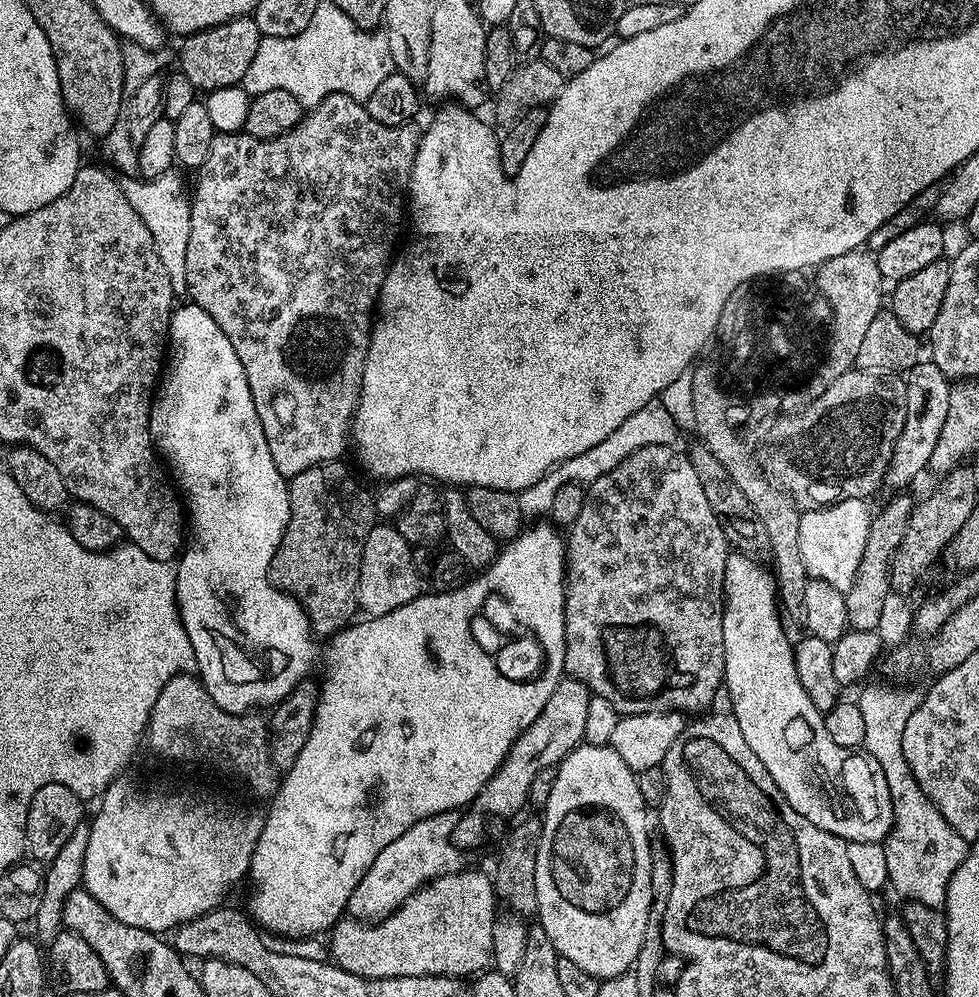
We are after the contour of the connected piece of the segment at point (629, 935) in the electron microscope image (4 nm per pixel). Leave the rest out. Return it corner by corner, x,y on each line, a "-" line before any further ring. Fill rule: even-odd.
587,742
581,743
580,747
575,748
572,752
568,753
563,760
560,761
556,768
556,777
554,778
554,787
550,789
550,798
546,802
546,806
542,810
541,826
541,840
537,848
537,908
536,912
540,920
538,920
539,927
546,930
546,938
550,938
550,942
554,942
556,947
557,956
565,956
570,958
570,962
575,962
577,966
582,966
582,970
586,970
590,974
597,976
600,981
612,979
615,976
622,975
624,972
629,971
633,967
635,959
638,958
638,950
642,950
642,942
646,934
646,926
650,918
650,906
652,905
652,850
653,845
648,844
648,812
644,809
644,792
640,789
637,773
630,770
630,766
626,766
626,762
622,762
622,758
618,758
618,754
608,744
590,744

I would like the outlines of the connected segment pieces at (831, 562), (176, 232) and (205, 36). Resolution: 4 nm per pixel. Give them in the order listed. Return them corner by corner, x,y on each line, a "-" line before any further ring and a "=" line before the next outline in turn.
843,500
824,508
801,511
799,545
802,563
811,579
830,582
830,586
841,590
852,585
854,574
858,574
858,562
862,562
862,553
866,550
866,538
870,538
873,513
868,512
868,506
863,500
=
179,171
163,172
151,178
128,178
122,187
126,194
126,202
138,210
138,218
146,222
146,230
154,238
154,250
158,250
158,259
166,266
166,274
170,274
173,293
180,294
187,289
186,282
186,246
190,246
190,218
192,206
190,192
184,189
184,182
=
251,15
239,16
222,22
213,28
207,28
193,36
183,37
184,44
178,48
178,68
196,90
207,94
214,90
237,87
243,81
250,62
254,62
254,53
258,50
260,31

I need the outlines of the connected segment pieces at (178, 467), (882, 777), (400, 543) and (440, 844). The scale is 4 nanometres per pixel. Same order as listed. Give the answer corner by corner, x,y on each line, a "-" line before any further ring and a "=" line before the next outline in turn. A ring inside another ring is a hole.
185,302
173,311
168,338
170,359
158,384
158,398
152,402
150,434
170,472
172,467
171,475
174,480
176,475
175,483
186,501
186,543
175,565
176,605
186,638
194,646
200,683
222,710
243,714
259,709
259,704
275,706
285,700
311,673
308,671
316,660
318,640
304,607
268,579
272,553
266,548
264,552
264,532
286,530
290,518
288,480
278,474
274,458
270,458
242,362
238,362
230,338
222,334
222,326
202,306
=
735,550
729,551
726,558
724,617
722,618
722,642
724,643
723,687
726,692
728,688
728,700
732,703
730,714
738,722
738,727
742,730
742,738
746,738
750,750
754,750
754,754
758,754
758,762
762,762
762,766
766,766
766,770
770,770
770,778
774,778
778,790
782,790
786,802
790,802
790,806
794,806
794,810
798,810
798,814
802,814
802,818
806,818
806,822
814,822
814,826
818,826
835,836
841,836
847,841
881,842
892,830
892,799
890,798
890,786
886,786
886,774
882,774
882,766
878,766
878,762
873,756
868,755
867,751
843,748
838,746
838,742
834,742
834,738
830,738
830,733
826,730
824,713
816,709
814,702
810,700
810,694
806,694
806,690
802,688
802,682
798,682
798,670
794,666
794,654
792,653
793,645
790,640
788,644
788,636
784,633
783,622
785,623
785,621
782,619
781,609
778,607
776,577
765,565
763,568
756,560
759,559
755,555
=
378,522
370,530
370,534
366,534
356,591
356,603
365,617
390,614
390,610
398,610
398,606
406,606
406,602
421,595
420,572
416,569
412,552
413,545
408,544
406,538
402,538
402,534
398,534
398,530
391,523
=
456,812
434,814
430,818
422,818
422,822
414,822
406,834
394,838
394,842
390,842
374,862
370,862
370,870
362,874
362,882
354,886
354,894
350,894
348,899
347,915
365,922
384,920
391,912
397,912
406,898
413,896
423,884
451,872
465,871
465,849
452,840
457,819

